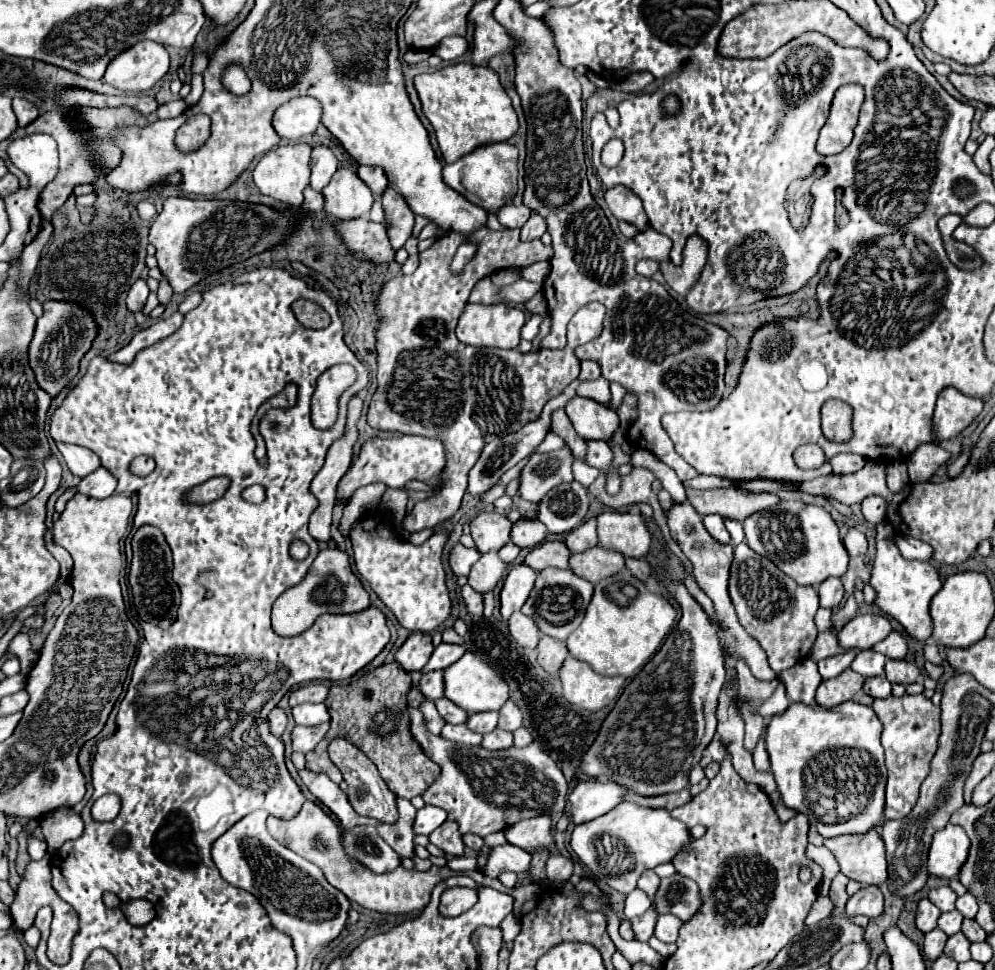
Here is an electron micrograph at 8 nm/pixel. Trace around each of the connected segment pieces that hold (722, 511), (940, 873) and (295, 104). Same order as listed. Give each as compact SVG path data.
M687 489L689 503L695 507L699 515L719 513L725 519L741 521L759 513L767 507L773 507L781 499L773 493L747 493L741 489Z
M947 825L943 831L933 835L933 843L929 849L927 871L937 877L955 879L967 861L971 841L967 833L957 825Z
M295 97L283 103L273 115L273 127L285 141L297 141L299 137L315 133L321 123L321 103L313 97Z

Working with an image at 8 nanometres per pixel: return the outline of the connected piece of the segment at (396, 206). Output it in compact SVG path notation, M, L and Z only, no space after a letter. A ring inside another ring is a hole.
M391 187L383 193L383 211L387 221L387 237L391 241L391 247L397 251L411 237L415 215L403 201L403 197L395 193Z

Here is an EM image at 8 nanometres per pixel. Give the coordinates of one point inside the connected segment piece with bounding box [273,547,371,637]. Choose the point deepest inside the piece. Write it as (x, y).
(329, 587)

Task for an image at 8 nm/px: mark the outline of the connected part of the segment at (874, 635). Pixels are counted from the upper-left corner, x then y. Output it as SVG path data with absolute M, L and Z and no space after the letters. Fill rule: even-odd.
M855 615L839 633L839 645L849 649L849 647L859 647L859 649L871 649L875 643L885 639L893 631L889 619L885 615Z

